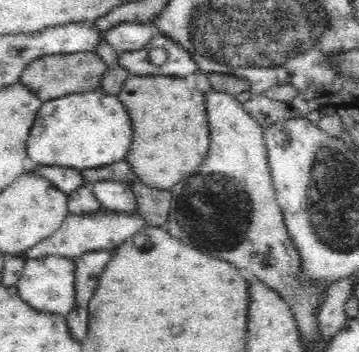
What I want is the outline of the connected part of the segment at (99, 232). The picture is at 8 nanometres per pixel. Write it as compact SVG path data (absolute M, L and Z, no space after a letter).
M103 208L98 212L92 212L92 214L68 213L68 216L62 222L62 226L54 231L54 234L26 250L23 257L25 259L38 259L54 255L74 261L87 252L112 251L118 244L122 244L122 242L142 230L145 226L144 216L140 216L136 211L116 212Z

